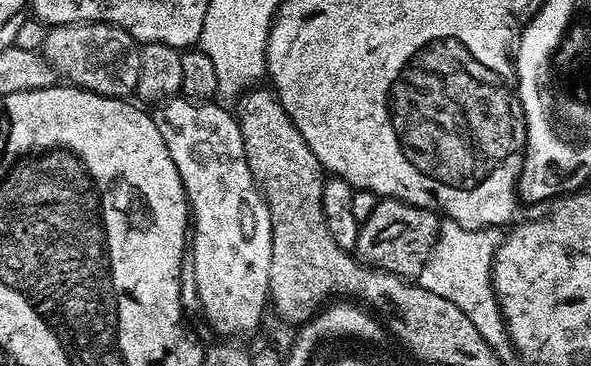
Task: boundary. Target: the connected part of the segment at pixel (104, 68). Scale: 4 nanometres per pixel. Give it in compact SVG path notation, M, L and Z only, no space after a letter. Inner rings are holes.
M83 21L51 26L44 40L42 56L61 78L67 79L75 88L103 97L128 99L136 91L140 51L138 42L119 25L107 25L105 21Z

